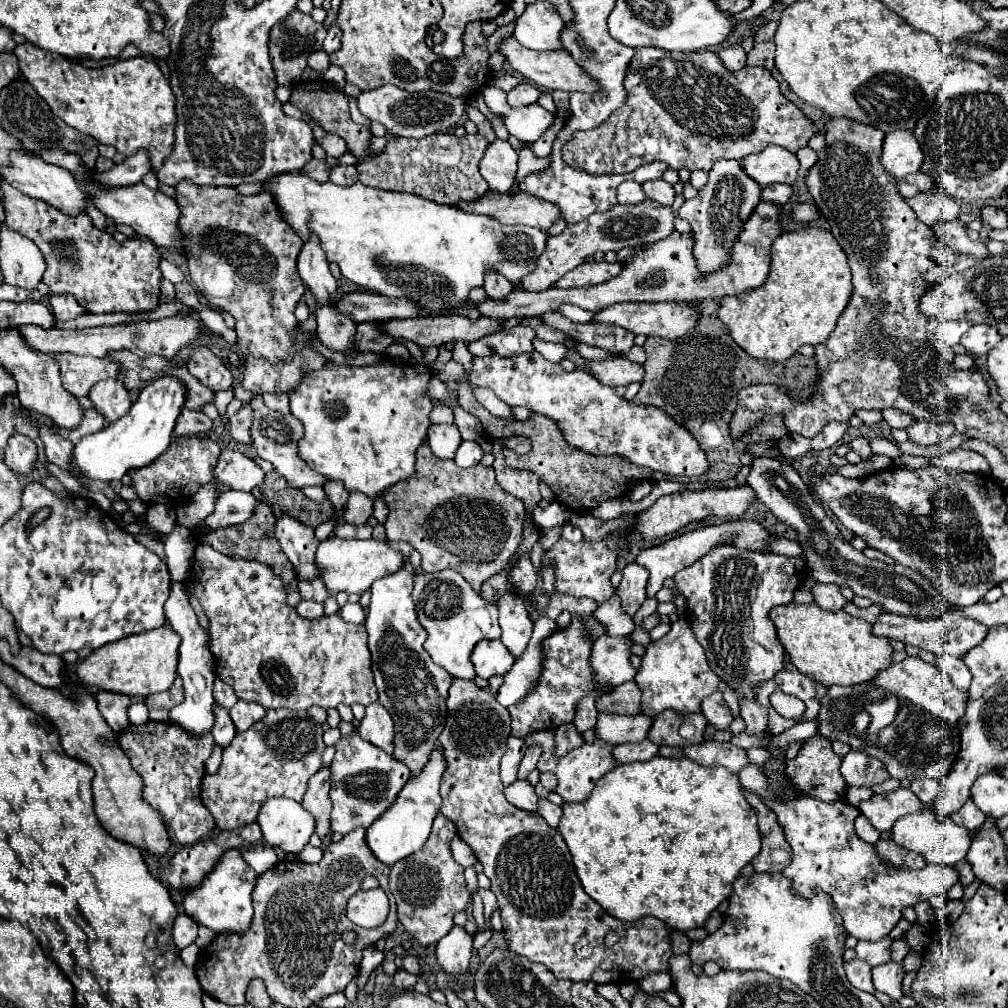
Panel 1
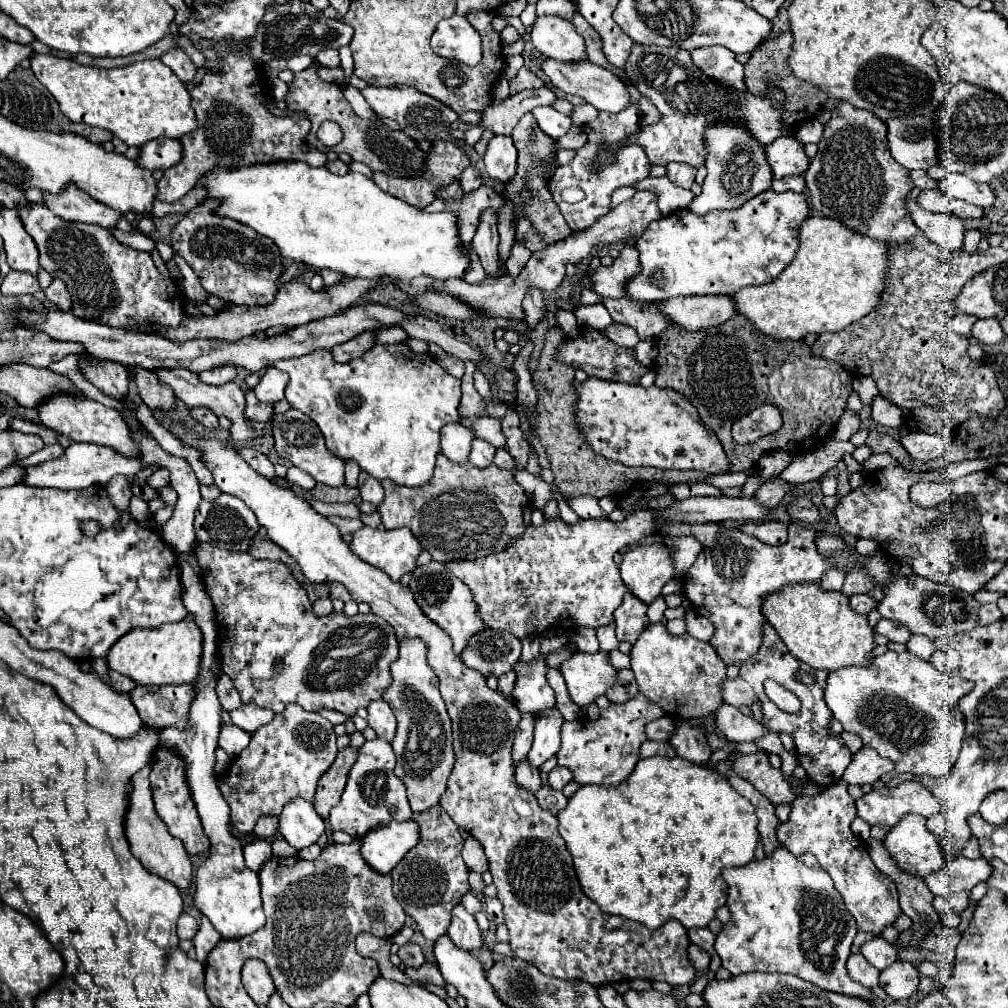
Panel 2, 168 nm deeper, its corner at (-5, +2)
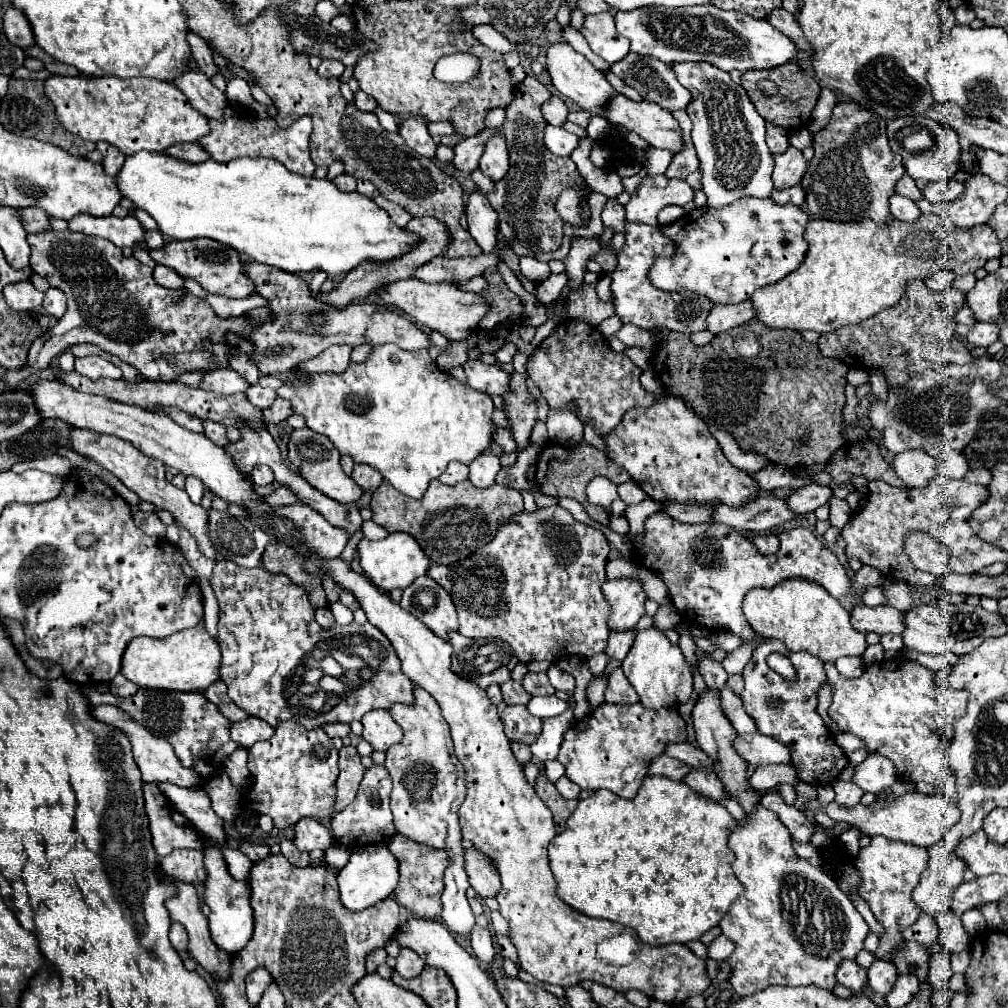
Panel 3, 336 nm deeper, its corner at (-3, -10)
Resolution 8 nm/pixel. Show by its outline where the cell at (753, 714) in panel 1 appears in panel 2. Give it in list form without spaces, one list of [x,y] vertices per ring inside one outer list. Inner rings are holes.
[[[737,678],[737,680],[725,680],[723,684],[723,700],[731,706],[751,706],[755,704],[759,698],[757,694],[753,692],[753,688],[749,688],[749,684],[745,684],[745,680]]]

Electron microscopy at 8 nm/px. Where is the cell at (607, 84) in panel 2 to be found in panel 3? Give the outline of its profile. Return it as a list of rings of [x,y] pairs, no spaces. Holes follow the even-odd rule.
[[[615,96],[607,108],[607,120],[623,124],[631,132],[637,132],[651,146],[669,150],[673,154],[685,148],[683,130],[669,110],[655,102],[633,102],[625,96]]]

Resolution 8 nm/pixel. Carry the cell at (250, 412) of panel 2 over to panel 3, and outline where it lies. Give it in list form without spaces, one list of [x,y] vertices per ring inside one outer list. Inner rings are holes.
[[[277,398],[275,404],[271,404],[271,408],[265,408],[263,410],[263,420],[267,424],[279,424],[279,422],[287,420],[291,414],[293,414],[291,402],[289,400],[283,400],[283,398]]]

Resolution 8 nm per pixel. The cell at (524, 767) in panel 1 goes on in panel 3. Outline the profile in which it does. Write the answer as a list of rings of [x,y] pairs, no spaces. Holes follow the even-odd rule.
[[[571,702],[571,708],[567,712],[563,712],[561,716],[543,720],[543,732],[531,744],[531,752],[533,752],[535,760],[547,762],[547,760],[555,760],[557,758],[557,752],[559,752],[561,742],[563,742],[563,734],[571,728],[573,708],[575,708],[575,704]]]

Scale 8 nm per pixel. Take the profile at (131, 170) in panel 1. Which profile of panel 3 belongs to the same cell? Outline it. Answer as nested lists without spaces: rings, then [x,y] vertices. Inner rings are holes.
[[[175,144],[169,150],[169,156],[179,158],[179,160],[189,160],[189,162],[205,162],[211,158],[207,150],[203,150],[199,144]]]

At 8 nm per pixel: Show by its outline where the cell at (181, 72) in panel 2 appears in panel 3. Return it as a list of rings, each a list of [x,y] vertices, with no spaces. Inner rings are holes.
[[[187,72],[175,80],[175,86],[189,98],[191,106],[203,116],[213,120],[223,120],[223,108],[229,104],[227,96],[217,90],[203,72]]]

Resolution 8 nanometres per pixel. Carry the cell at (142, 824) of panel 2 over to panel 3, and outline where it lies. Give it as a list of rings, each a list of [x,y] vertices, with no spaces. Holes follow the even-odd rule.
[[[161,872],[161,876],[163,876],[165,880],[169,880],[169,882],[173,882],[173,884],[179,888],[179,894],[177,894],[175,898],[167,900],[165,906],[167,906],[169,914],[171,914],[171,920],[181,922],[181,924],[185,926],[185,930],[187,930],[187,936],[189,936],[187,954],[189,954],[209,976],[213,976],[213,978],[219,980],[219,982],[227,982],[227,978],[231,976],[231,972],[229,972],[229,970],[231,970],[231,956],[229,956],[227,952],[219,950],[219,948],[211,942],[209,928],[207,928],[207,918],[205,918],[205,916],[201,914],[201,910],[199,910],[199,898],[197,898],[195,886],[191,886],[191,884],[181,884],[181,882],[173,880],[173,878],[167,878],[163,872]]]

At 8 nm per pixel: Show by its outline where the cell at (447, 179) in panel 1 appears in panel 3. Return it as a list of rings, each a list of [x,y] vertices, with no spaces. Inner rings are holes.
[[[377,196],[377,198],[373,198],[373,202],[379,206],[379,208],[383,208],[389,216],[391,216],[391,222],[395,222],[399,228],[405,228],[405,224],[413,218],[409,212],[405,212],[399,204],[393,204],[393,202],[389,202],[389,200],[385,200],[383,196]]]

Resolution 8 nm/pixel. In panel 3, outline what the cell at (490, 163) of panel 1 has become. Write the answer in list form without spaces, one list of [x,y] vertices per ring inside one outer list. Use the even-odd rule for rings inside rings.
[[[493,136],[487,140],[483,156],[479,160],[479,170],[483,170],[491,180],[501,180],[507,174],[509,160],[507,160],[507,144],[503,136]]]

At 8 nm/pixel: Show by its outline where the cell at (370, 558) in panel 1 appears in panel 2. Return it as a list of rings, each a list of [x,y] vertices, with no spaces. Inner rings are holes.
[[[365,526],[353,534],[351,550],[363,562],[383,570],[391,580],[399,580],[415,568],[421,544],[409,528],[379,530]]]

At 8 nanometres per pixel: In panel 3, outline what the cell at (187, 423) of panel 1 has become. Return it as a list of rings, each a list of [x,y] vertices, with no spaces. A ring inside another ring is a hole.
[[[205,420],[203,426],[205,426],[205,436],[207,436],[213,444],[217,444],[219,448],[227,448],[229,438],[227,438],[227,428],[225,428],[225,426],[221,426],[221,424],[217,424],[217,422],[211,422],[211,420]]]

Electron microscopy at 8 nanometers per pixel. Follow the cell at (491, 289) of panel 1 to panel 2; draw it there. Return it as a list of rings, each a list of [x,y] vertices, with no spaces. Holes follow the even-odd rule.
[[[483,212],[481,216],[481,224],[477,228],[477,234],[471,242],[473,250],[477,252],[487,276],[501,276],[503,268],[499,262],[499,252],[497,252],[497,244],[499,244],[499,234],[497,234],[497,214],[493,212]]]

